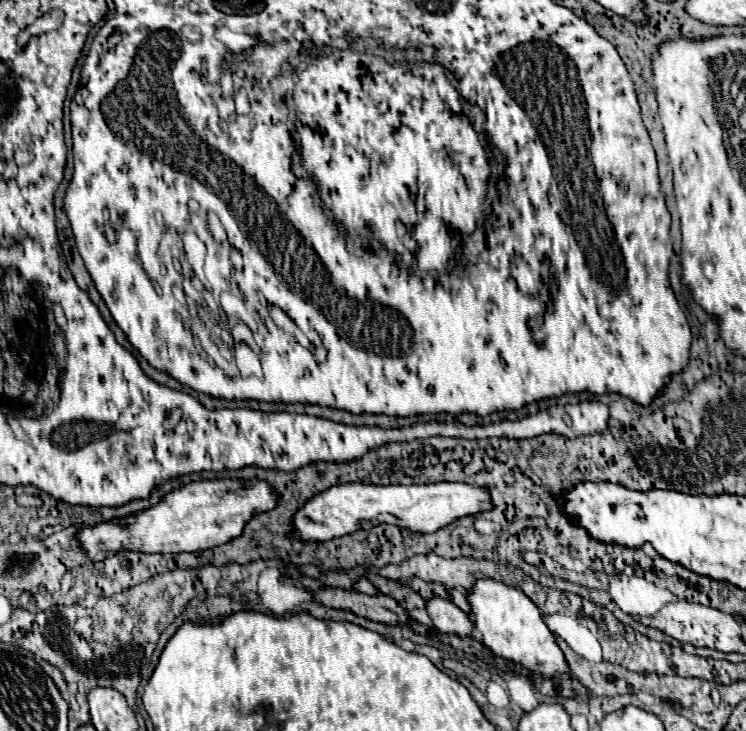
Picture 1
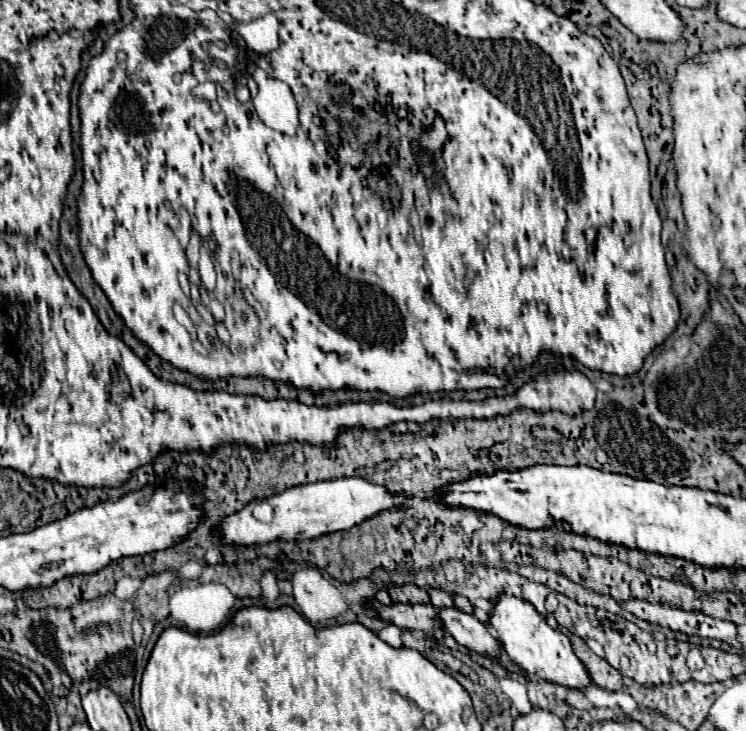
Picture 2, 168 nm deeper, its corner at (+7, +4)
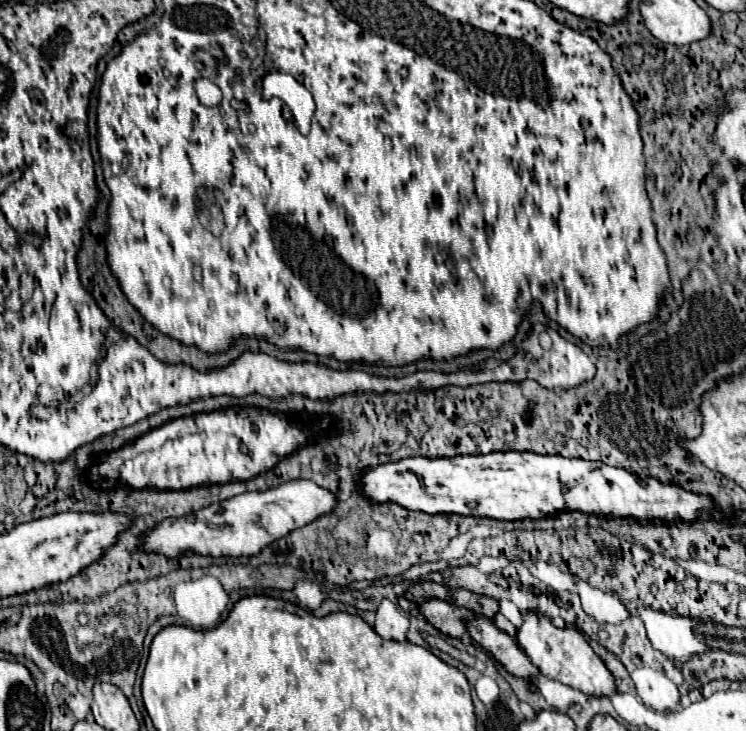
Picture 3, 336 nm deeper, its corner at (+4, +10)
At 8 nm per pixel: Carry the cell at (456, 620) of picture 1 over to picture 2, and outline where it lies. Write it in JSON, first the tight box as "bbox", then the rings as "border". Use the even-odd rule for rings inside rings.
{"bbox":[439,608,499,658],"border":[[[449,608],[449,610],[439,610],[439,618],[443,620],[447,632],[465,648],[477,652],[477,654],[487,654],[487,656],[495,656],[499,658],[499,642],[497,638],[491,634],[491,630],[481,624],[475,616],[465,614],[457,608]]]}

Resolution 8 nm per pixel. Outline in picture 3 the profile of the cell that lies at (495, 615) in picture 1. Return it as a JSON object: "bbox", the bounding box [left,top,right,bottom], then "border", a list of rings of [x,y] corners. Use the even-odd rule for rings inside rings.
{"bbox":[516,610,616,696],"border":[[[528,610],[522,614],[522,626],[518,626],[516,642],[526,652],[530,662],[548,678],[558,680],[574,690],[580,690],[588,696],[608,696],[616,692],[614,678],[604,662],[594,654],[584,634],[576,628],[556,628],[546,616],[536,610]]]}

